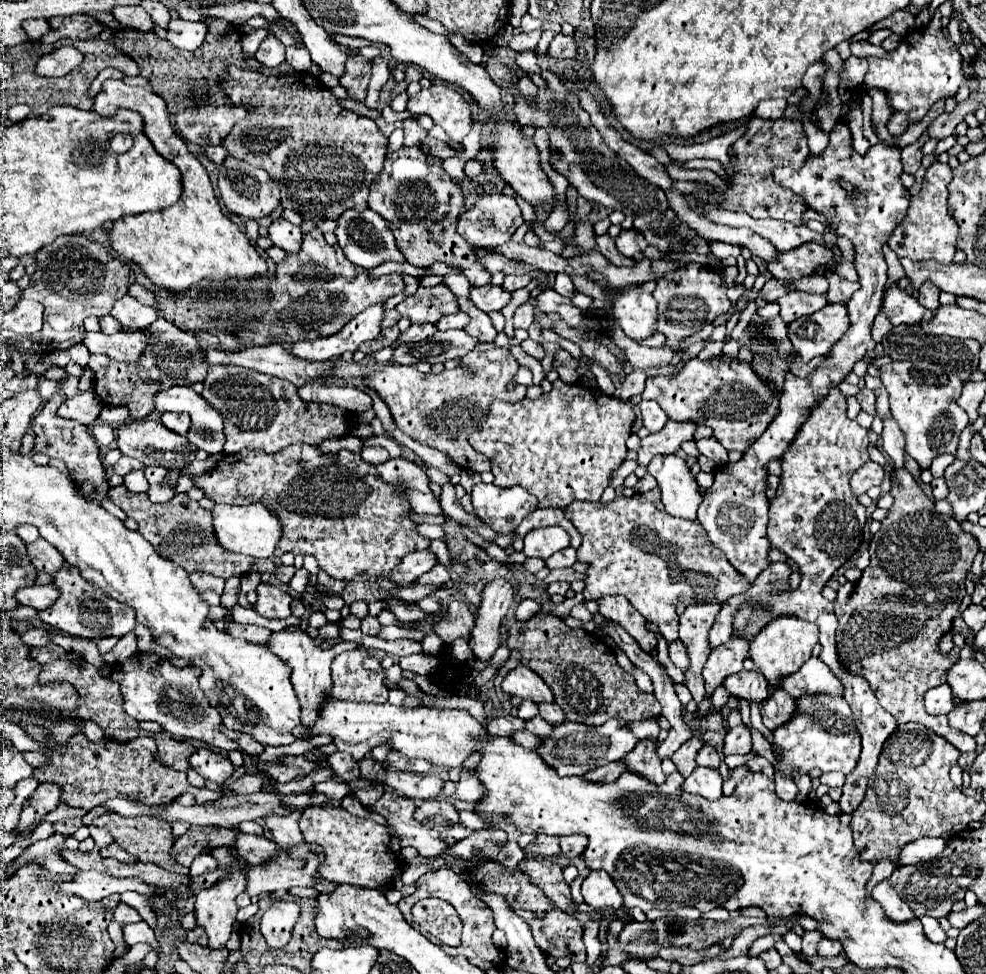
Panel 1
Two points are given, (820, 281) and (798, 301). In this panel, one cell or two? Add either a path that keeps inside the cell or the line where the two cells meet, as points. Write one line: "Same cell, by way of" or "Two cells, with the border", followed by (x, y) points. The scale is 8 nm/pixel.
Two cells, with the border (794, 288), (796, 290), (801, 290), (810, 294), (827, 295)

